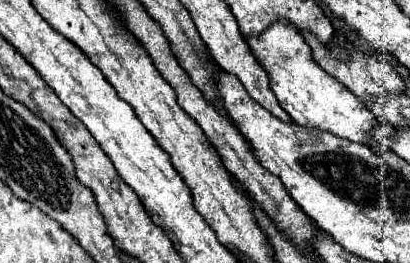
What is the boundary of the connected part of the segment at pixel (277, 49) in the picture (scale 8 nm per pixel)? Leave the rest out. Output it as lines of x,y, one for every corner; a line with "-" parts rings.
276,20
262,34
248,36
246,44
256,56
258,64
266,70
270,78
270,88
280,106
290,114
296,124
328,130
352,142
368,142
370,130
378,126
378,118
370,110
366,110
364,104
358,102
358,98
350,90
346,90
346,86
342,86
314,62
310,46
288,20

